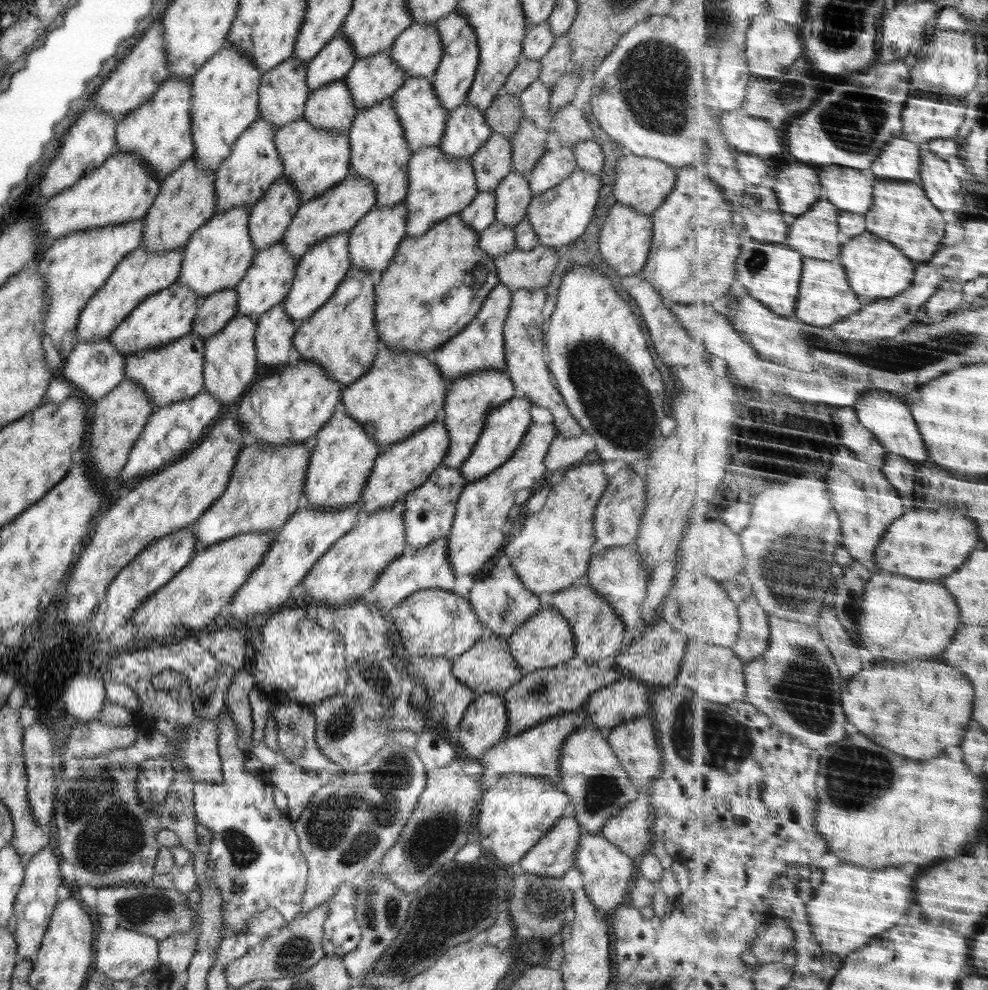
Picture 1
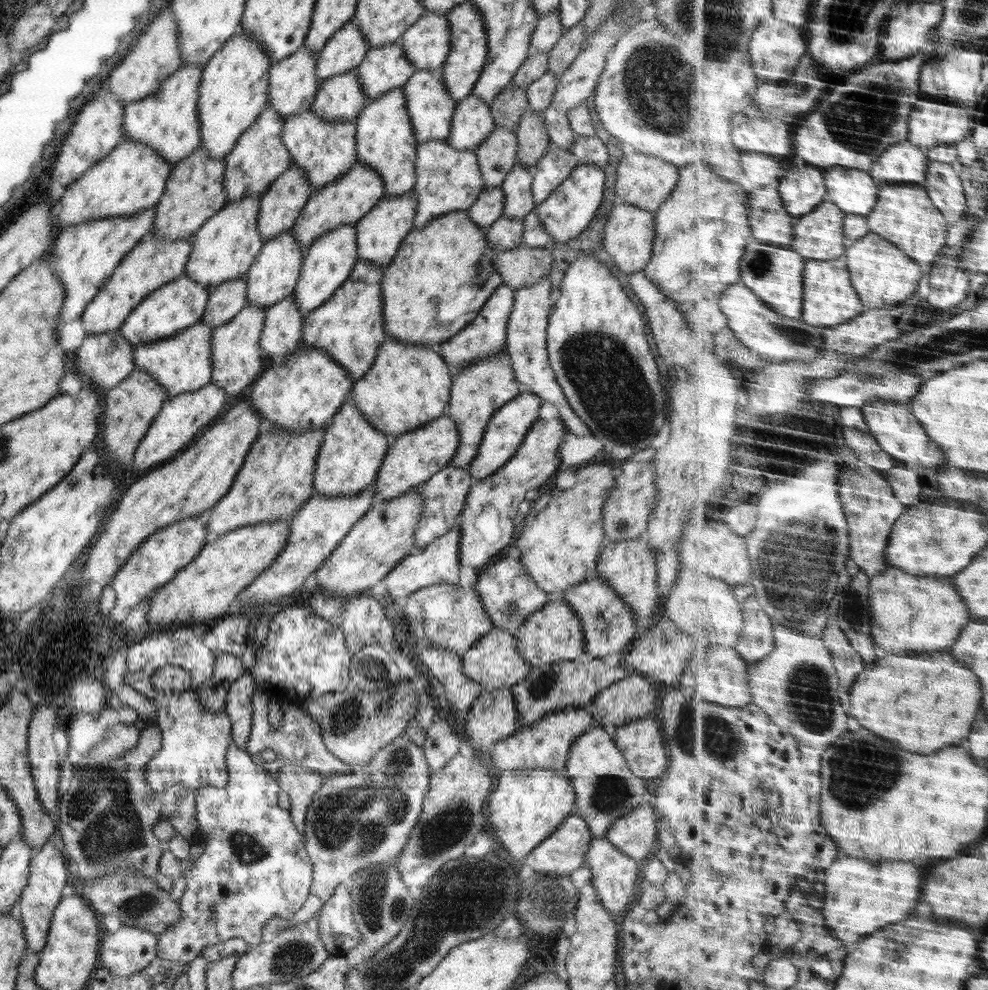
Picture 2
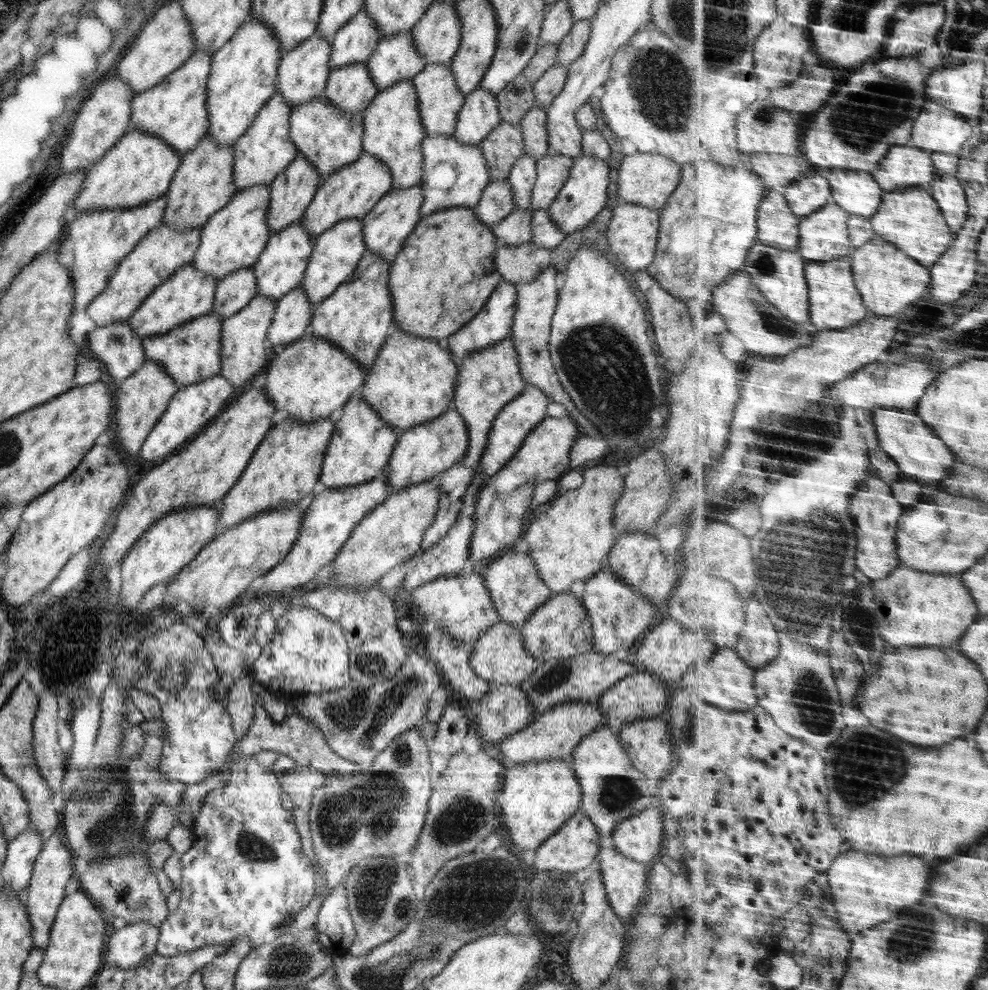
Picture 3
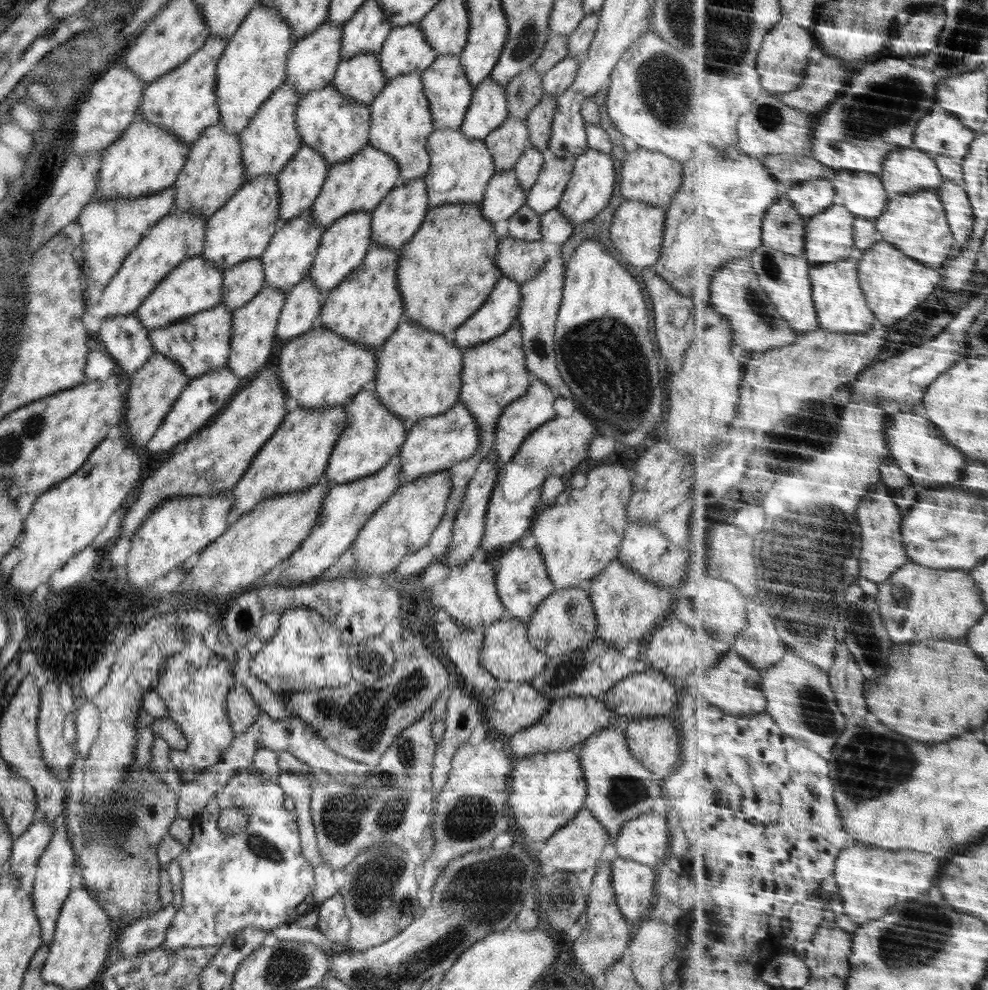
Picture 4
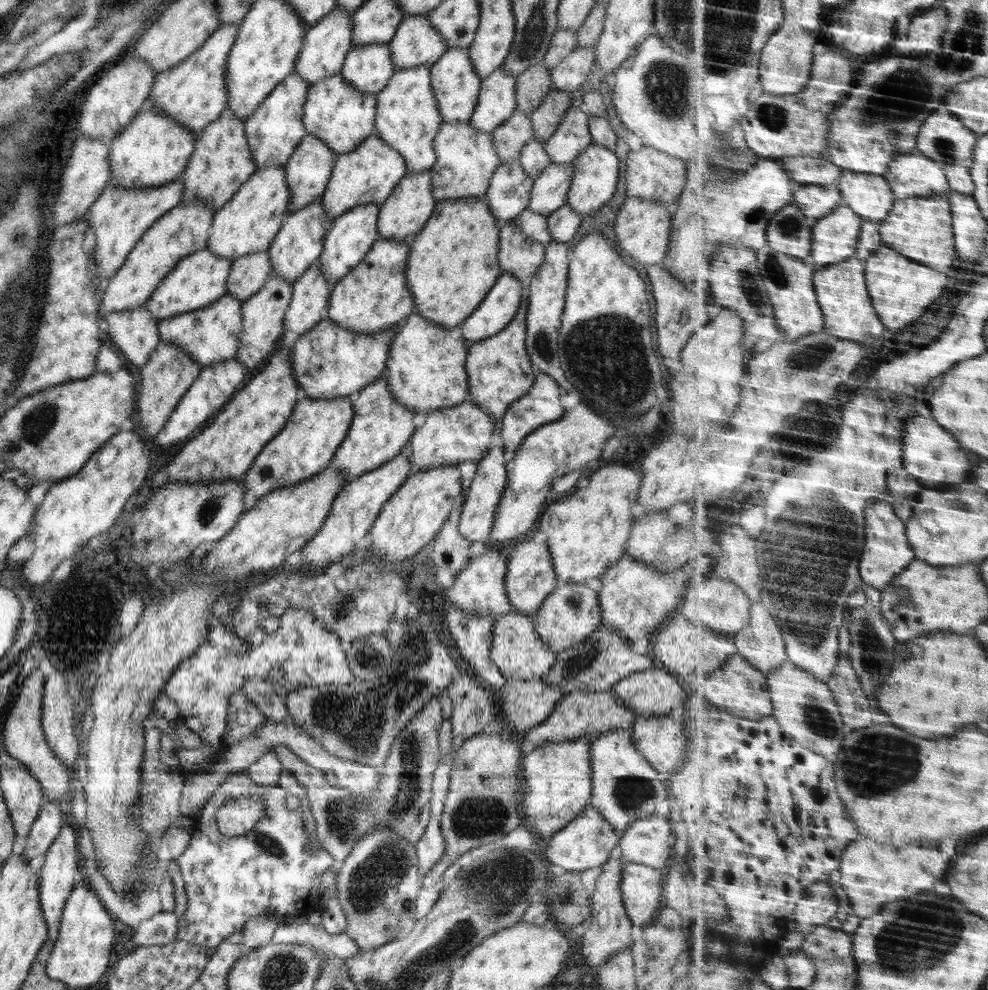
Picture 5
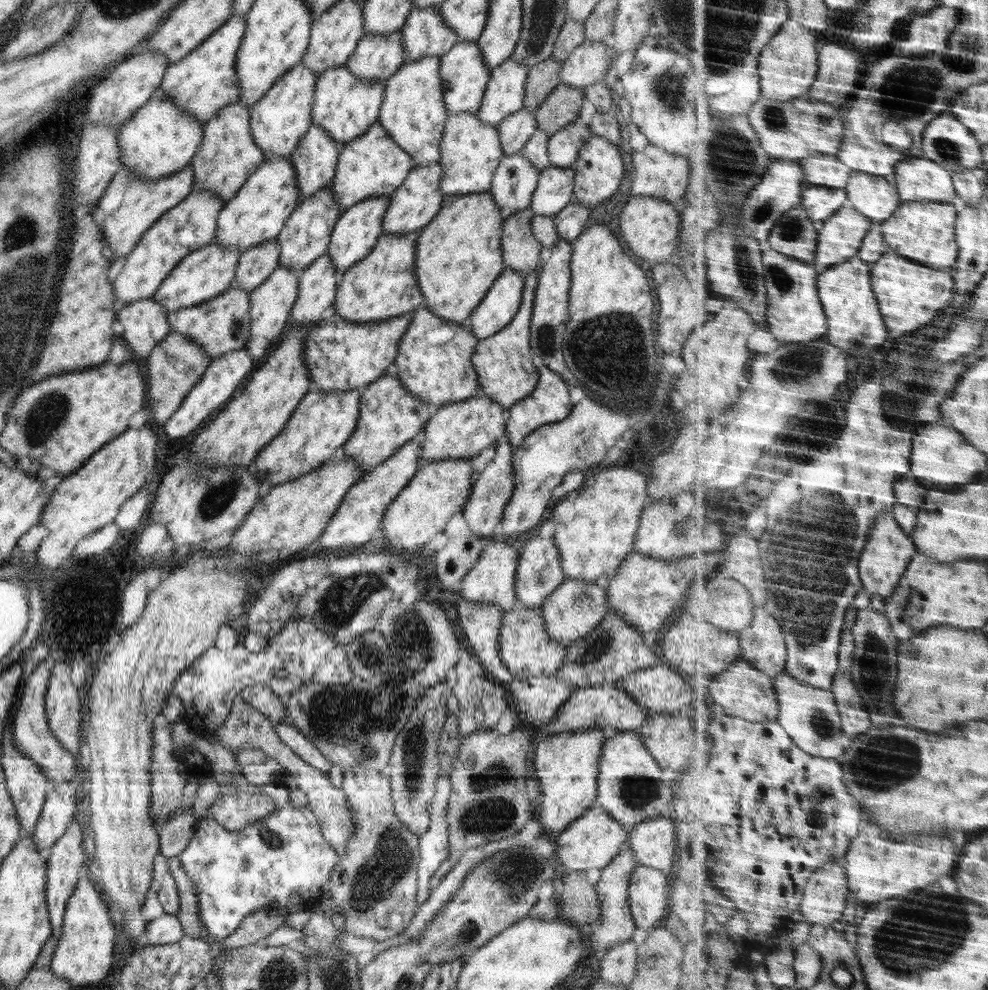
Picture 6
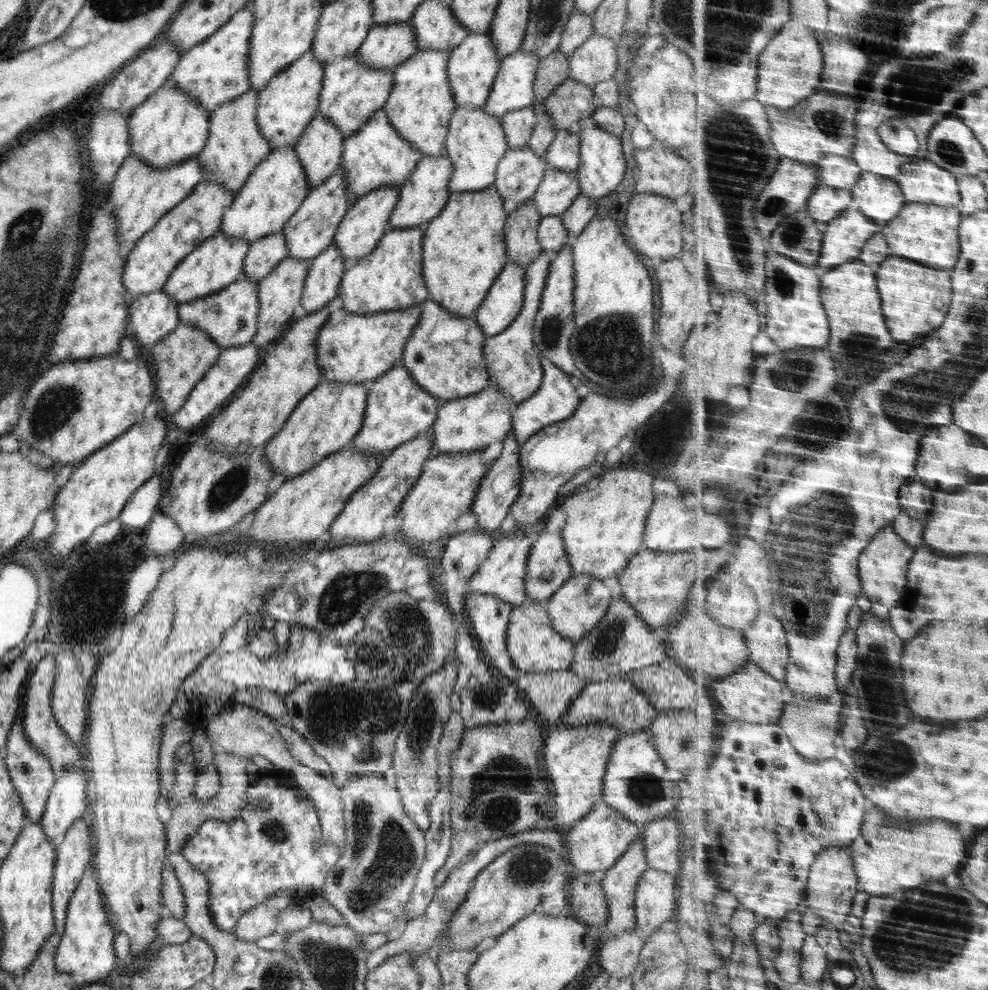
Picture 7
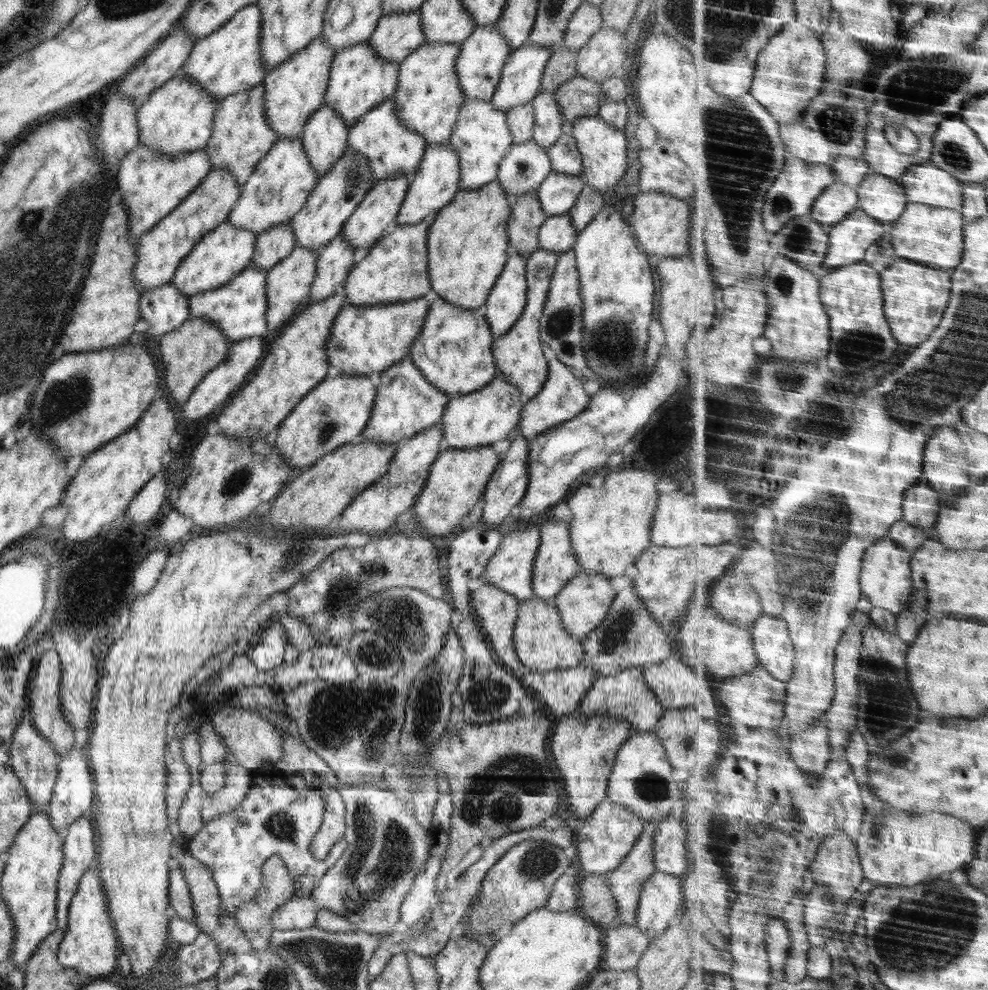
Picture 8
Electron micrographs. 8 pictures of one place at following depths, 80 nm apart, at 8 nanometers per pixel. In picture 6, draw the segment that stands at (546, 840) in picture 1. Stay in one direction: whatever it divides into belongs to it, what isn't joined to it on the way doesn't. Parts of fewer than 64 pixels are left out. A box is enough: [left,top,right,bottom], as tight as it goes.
[550,806,630,872]

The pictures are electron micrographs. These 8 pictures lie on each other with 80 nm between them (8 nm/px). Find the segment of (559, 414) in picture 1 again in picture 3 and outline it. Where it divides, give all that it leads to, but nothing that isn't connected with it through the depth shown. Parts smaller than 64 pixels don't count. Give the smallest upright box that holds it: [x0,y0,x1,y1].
[511,264,591,432]

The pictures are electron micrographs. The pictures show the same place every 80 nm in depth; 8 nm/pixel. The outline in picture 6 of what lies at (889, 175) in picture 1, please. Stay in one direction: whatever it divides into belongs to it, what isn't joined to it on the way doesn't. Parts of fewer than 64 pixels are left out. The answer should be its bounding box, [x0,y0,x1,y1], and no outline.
[892,157,959,204]

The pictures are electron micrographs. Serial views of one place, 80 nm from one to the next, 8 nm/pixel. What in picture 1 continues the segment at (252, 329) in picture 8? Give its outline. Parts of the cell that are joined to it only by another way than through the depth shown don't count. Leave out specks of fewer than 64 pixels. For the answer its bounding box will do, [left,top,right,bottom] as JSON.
[125,332,204,410]

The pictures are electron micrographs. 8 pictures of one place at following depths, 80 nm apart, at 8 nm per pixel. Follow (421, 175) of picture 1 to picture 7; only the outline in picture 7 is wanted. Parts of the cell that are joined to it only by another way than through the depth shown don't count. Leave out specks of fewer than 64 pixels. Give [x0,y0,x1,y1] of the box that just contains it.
[444,107,509,193]

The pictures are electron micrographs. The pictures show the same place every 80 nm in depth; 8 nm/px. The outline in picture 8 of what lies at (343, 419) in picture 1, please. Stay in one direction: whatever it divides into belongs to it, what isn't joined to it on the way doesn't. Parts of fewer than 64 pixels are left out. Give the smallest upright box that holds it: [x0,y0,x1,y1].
[359,355,450,443]

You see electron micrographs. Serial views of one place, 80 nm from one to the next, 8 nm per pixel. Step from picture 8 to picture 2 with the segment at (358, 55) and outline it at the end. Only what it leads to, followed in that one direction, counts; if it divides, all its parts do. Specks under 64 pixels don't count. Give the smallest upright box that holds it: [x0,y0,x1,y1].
[282,108,358,190]

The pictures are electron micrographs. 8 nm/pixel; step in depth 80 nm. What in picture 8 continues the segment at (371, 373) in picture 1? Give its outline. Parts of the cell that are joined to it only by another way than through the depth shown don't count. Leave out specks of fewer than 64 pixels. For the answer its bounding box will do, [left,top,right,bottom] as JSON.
[409,291,498,398]

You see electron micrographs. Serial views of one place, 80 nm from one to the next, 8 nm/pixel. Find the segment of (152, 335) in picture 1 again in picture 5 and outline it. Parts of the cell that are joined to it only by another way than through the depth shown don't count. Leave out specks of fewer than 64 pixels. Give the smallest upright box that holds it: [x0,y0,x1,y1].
[143,248,233,321]

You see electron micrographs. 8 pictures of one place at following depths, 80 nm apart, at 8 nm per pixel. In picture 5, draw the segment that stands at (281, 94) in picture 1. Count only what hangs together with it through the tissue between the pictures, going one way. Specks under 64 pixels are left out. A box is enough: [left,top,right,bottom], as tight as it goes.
[294,6,353,86]

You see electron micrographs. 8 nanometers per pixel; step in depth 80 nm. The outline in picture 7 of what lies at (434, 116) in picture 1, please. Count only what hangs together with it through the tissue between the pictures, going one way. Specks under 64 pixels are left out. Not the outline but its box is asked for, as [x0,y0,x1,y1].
[447,33,502,108]

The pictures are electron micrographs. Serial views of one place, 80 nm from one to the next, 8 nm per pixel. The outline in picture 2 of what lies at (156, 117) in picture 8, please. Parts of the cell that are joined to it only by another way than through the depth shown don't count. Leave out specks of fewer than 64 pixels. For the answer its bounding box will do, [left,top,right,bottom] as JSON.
[54,138,172,232]

